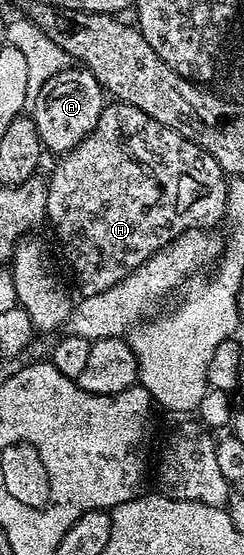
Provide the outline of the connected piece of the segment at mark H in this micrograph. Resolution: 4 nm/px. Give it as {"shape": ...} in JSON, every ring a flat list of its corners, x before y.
{"shape":[[110,102,103,107,96,126,83,138,72,151,61,157,58,169,48,176,46,186,46,220,54,227,54,236,62,243,62,252,70,263,70,268,75,272,74,280,78,283,79,293,82,296,100,294,108,290,108,286,116,286,128,274,132,274,148,258,152,258,162,248,167,248,176,238,183,236,185,232,196,232,199,230,210,230,215,226,217,220,221,221,226,215,226,185,228,177,222,171,220,162,212,158,200,146,196,146,191,140,185,140,176,130,156,122,156,118,148,118,144,110,136,110,136,106,121,102]]}

